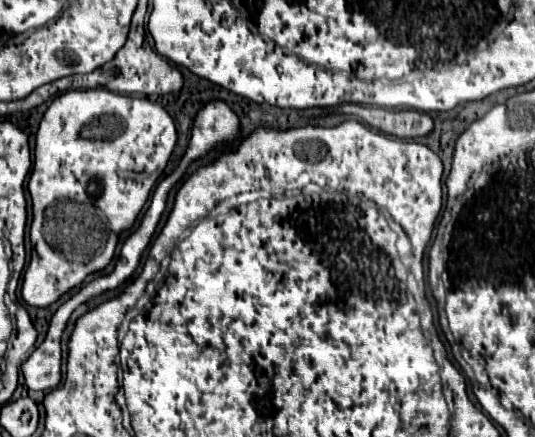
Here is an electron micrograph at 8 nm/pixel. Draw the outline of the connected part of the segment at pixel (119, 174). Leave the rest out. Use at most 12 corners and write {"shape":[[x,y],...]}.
{"shape":[[110,90],[52,100],[22,282],[46,308],[110,264],[174,120]]}

